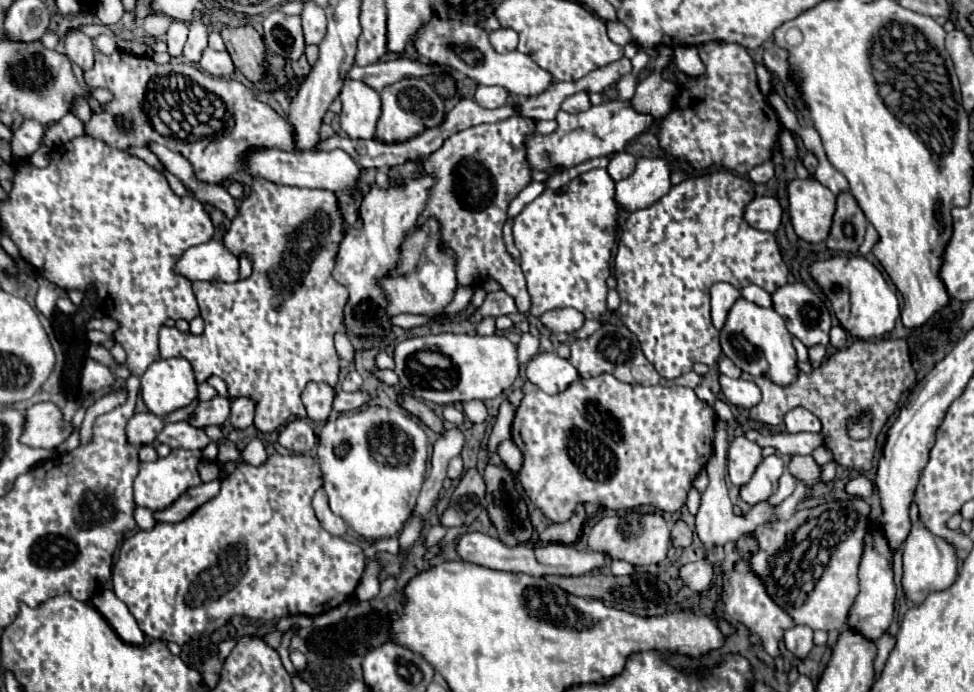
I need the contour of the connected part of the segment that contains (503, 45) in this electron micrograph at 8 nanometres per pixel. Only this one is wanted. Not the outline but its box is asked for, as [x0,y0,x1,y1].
[490,28,518,52]

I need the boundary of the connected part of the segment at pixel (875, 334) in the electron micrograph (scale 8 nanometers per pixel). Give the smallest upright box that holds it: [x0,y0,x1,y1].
[810,256,900,340]

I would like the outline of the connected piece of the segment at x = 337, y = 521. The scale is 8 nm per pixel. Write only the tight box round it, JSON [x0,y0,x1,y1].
[312,488,346,536]

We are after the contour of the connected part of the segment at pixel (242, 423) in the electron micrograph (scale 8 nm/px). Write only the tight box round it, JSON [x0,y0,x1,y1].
[230,398,252,430]

